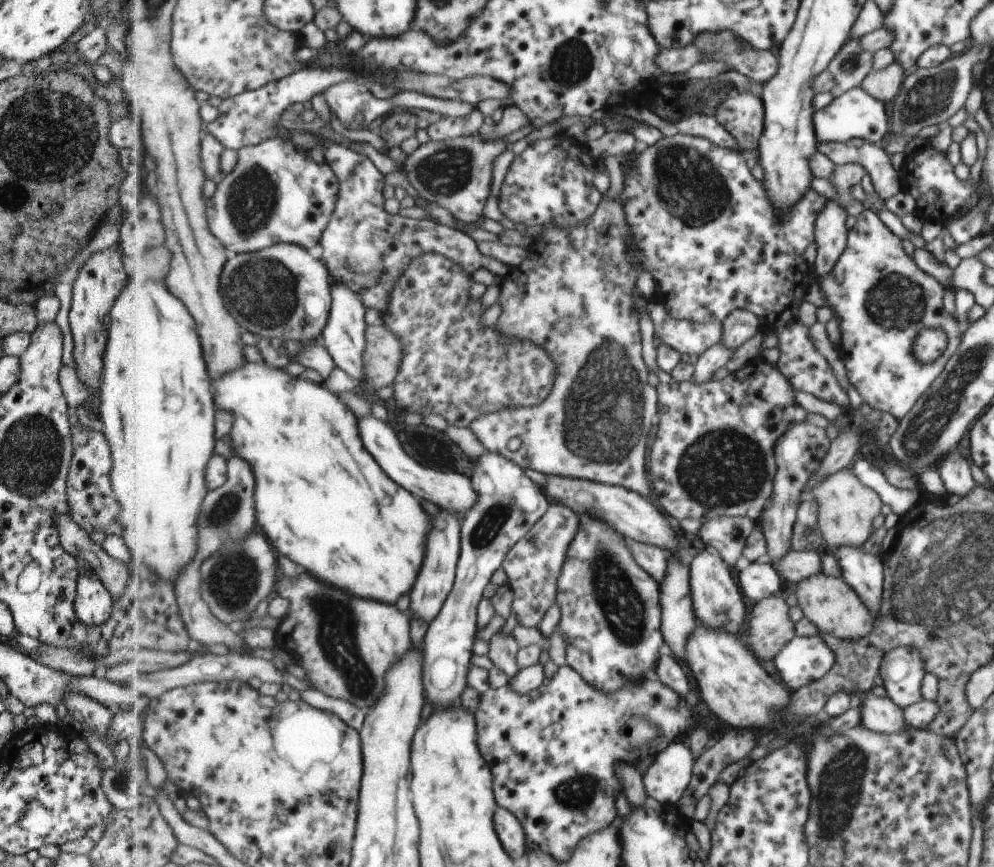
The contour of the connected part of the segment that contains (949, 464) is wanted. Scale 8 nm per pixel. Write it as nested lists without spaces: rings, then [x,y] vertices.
[[[957,452],[952,453],[939,466],[938,475],[947,494],[965,496],[977,485],[970,473],[970,468]]]

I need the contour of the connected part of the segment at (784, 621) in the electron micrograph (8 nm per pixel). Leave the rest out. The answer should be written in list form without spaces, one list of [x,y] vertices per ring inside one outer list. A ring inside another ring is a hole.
[[[781,593],[760,600],[749,622],[749,644],[763,660],[773,660],[795,638],[795,621]]]

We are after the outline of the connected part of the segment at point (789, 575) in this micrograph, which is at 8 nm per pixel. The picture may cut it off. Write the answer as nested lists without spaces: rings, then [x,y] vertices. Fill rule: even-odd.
[[[793,551],[782,558],[777,570],[780,575],[789,582],[797,584],[810,576],[821,573],[821,562],[819,551]]]

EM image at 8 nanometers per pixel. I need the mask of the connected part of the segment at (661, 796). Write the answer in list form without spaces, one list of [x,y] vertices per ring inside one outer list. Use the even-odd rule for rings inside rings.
[[[681,742],[671,743],[644,774],[644,785],[649,798],[662,805],[674,805],[691,788],[697,757],[690,747]]]

